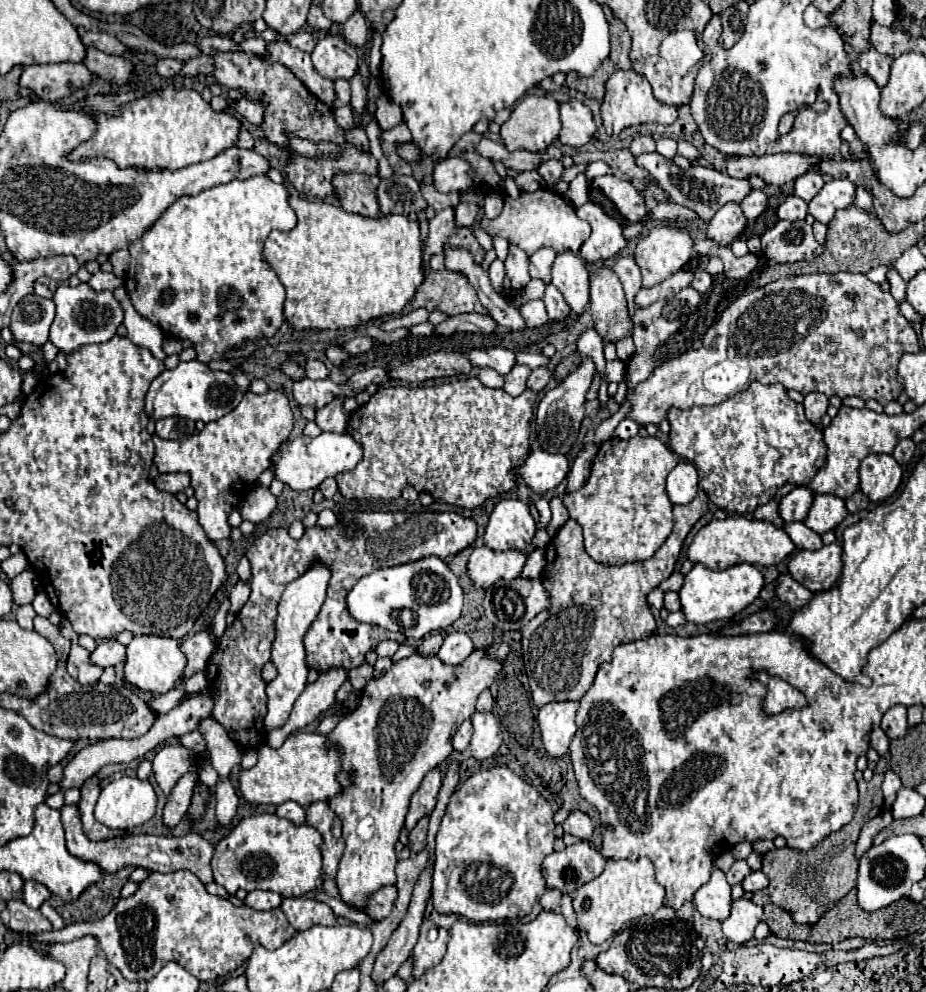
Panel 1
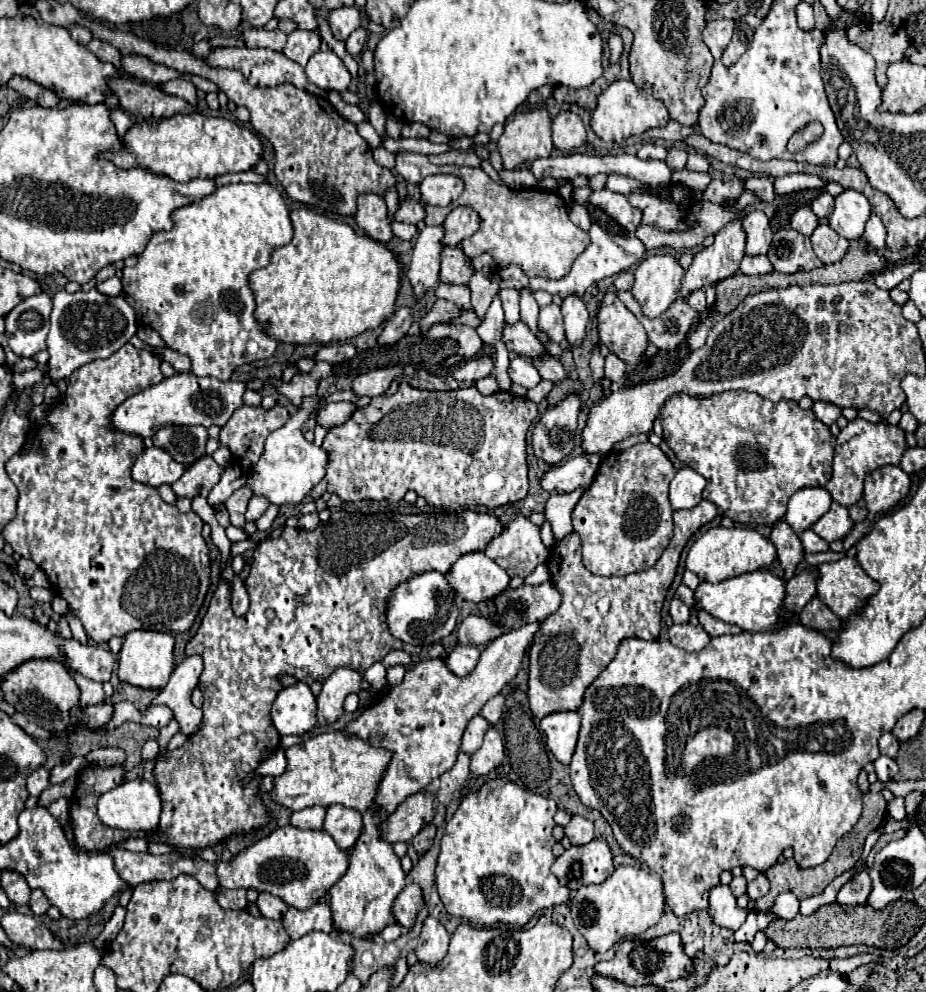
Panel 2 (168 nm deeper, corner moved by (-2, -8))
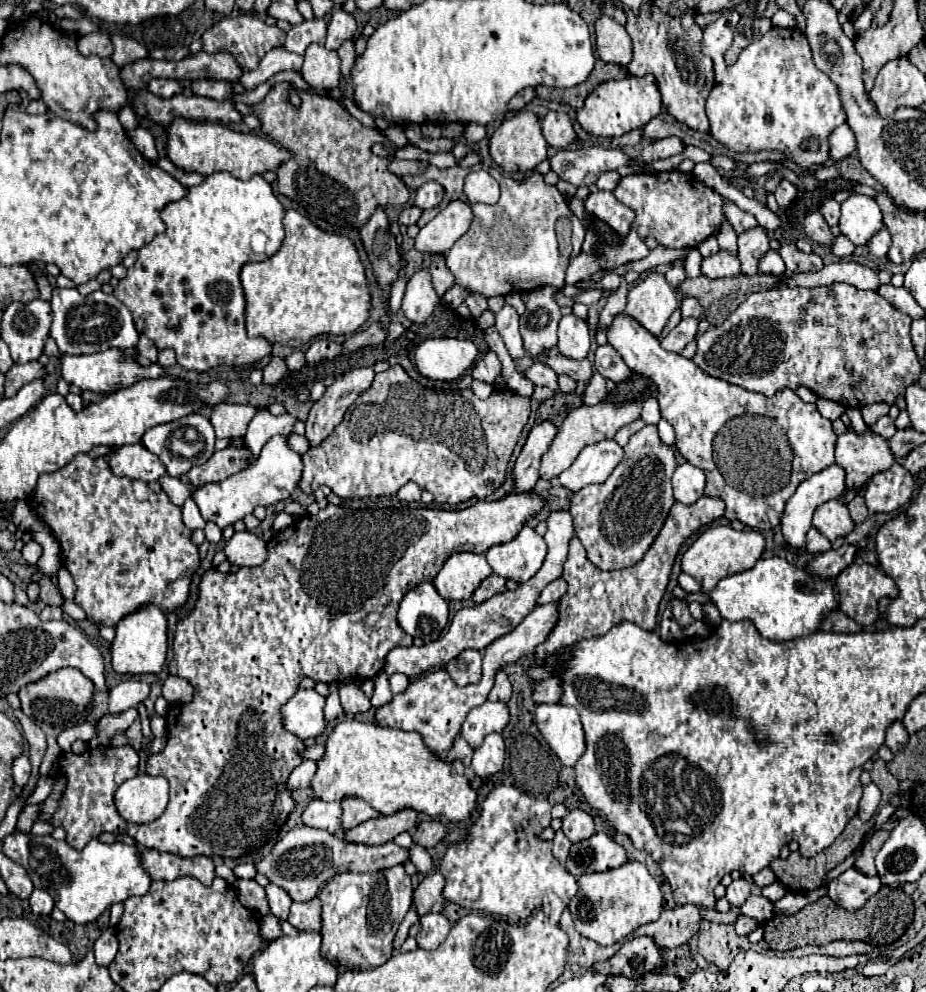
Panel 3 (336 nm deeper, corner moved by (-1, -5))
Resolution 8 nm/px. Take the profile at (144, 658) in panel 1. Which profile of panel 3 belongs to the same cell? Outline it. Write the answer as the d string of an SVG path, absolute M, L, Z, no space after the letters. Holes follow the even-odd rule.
M155 605L141 607L139 611L123 617L123 621L119 621L115 631L117 635L111 643L111 657L113 657L113 669L117 673L129 673L129 675L161 673L167 655L167 619L159 607Z

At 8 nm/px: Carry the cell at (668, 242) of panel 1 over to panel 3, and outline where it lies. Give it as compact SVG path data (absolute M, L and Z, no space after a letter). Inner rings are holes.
M649 271L629 289L625 315L637 319L649 333L659 335L677 305L677 289L667 283L661 271Z

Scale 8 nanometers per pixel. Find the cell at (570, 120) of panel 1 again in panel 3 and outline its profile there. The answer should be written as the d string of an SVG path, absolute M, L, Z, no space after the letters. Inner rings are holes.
M549 111L543 117L541 127L543 127L543 135L545 135L547 143L551 147L557 147L557 149L565 149L577 137L569 115L567 113L561 113L561 111Z

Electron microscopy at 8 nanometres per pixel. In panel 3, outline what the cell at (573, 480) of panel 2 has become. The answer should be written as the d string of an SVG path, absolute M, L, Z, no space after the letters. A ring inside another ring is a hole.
M599 441L595 445L585 447L575 463L559 475L559 483L573 493L581 491L585 485L603 483L617 463L623 459L623 449L611 441Z

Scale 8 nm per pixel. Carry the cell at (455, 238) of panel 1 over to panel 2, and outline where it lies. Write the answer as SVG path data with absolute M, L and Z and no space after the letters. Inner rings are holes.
M444 246L440 258L440 282L444 284L468 284L474 274L472 262L458 246Z

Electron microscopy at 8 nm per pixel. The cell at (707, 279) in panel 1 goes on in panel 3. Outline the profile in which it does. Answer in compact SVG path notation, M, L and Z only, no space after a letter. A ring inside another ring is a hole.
M685 297L681 301L681 315L683 317L695 317L695 319L699 319L703 315L703 307L701 307L701 303L695 297Z

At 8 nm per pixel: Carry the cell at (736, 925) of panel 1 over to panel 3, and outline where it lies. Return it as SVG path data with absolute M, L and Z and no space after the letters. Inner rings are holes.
M739 915L735 921L737 935L751 935L757 927L759 927L759 921L753 917L747 917L747 915Z

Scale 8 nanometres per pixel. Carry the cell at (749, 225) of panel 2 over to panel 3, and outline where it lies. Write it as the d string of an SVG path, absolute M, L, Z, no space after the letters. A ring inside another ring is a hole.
M759 225L739 235L739 261L745 275L757 273L759 259L769 251L769 237Z

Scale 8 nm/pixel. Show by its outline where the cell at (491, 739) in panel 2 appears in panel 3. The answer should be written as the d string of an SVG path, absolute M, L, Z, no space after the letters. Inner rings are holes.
M491 733L483 739L483 743L475 749L471 759L471 769L477 777L489 777L503 769L505 761L505 743L499 733Z

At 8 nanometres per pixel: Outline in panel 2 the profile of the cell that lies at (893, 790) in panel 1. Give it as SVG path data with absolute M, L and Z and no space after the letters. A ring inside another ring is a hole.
M880 756L880 758L874 762L874 766L876 766L876 774L878 774L878 778L880 778L882 782L888 782L888 780L898 772L898 765L892 758L888 758L888 756Z

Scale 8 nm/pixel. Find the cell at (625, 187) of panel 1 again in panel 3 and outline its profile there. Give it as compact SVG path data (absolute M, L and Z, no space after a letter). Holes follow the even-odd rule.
M595 191L585 199L585 209L599 219L603 219L609 227L613 227L619 235L627 235L631 231L635 211L625 207L617 201L617 197L611 191Z

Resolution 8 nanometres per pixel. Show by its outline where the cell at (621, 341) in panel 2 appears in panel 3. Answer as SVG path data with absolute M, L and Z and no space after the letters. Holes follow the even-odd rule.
M623 313L615 315L613 323L609 325L607 341L621 355L621 359L631 371L647 375L657 385L661 417L669 421L675 429L675 447L687 459L687 463L707 473L705 495L719 497L725 501L725 517L729 521L737 519L757 531L769 531L777 527L783 517L785 501L795 493L797 485L803 479L835 463L833 449L837 435L831 429L831 421L821 417L813 403L803 403L795 395L795 391L783 389L773 397L765 397L759 393L751 393L743 387L731 385L723 379L709 377L689 359L665 351L655 335L651 335L639 321Z

